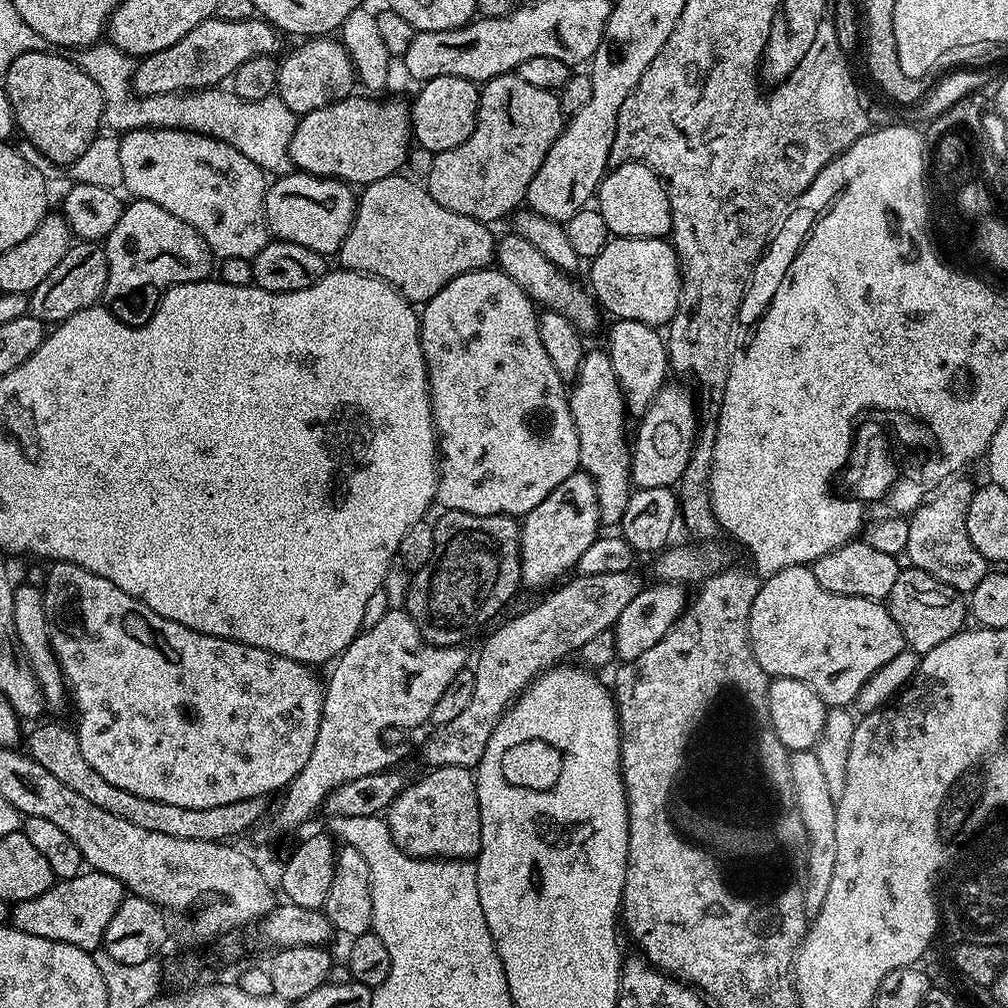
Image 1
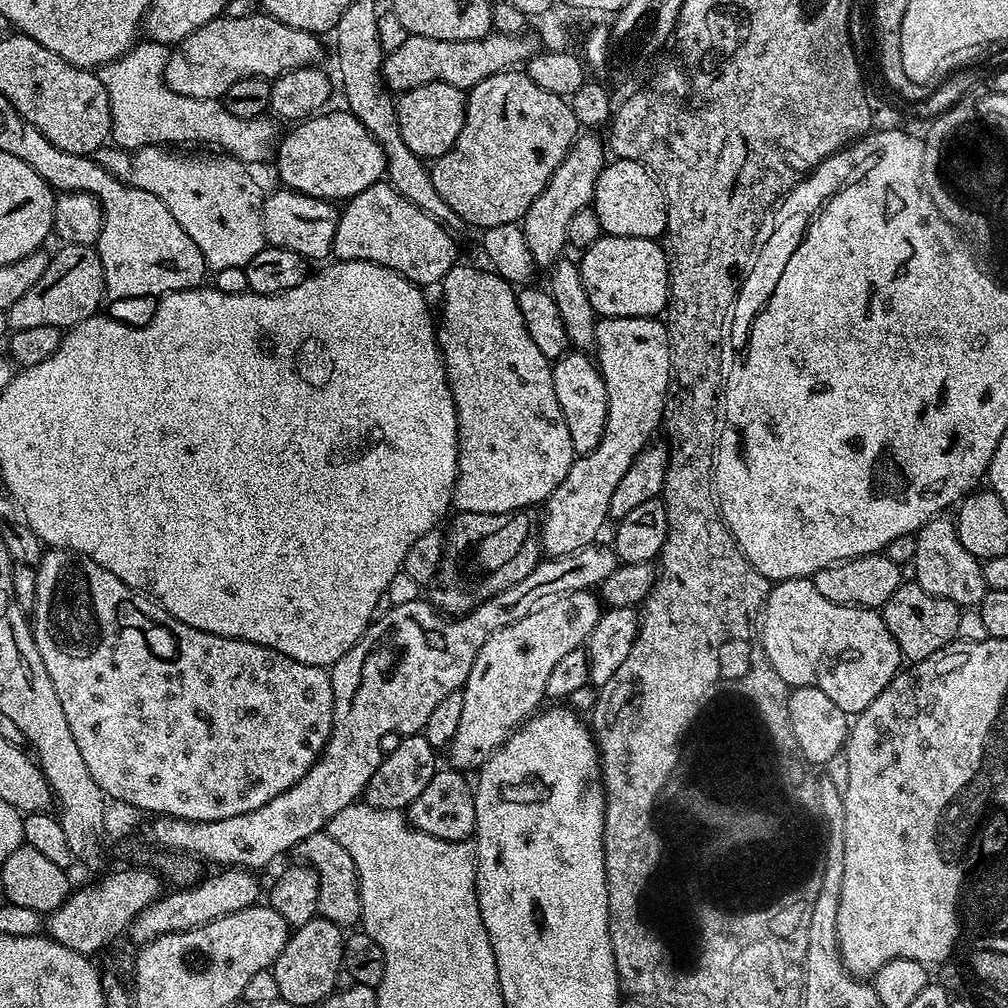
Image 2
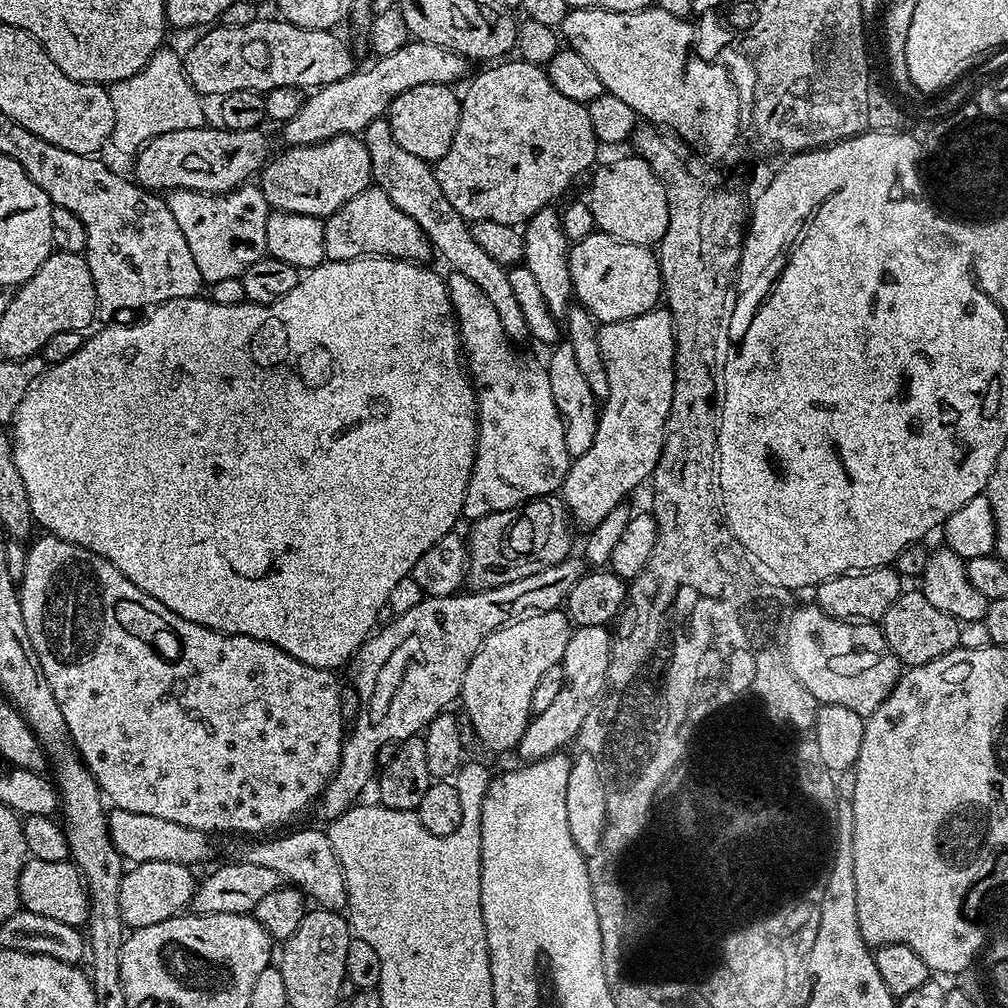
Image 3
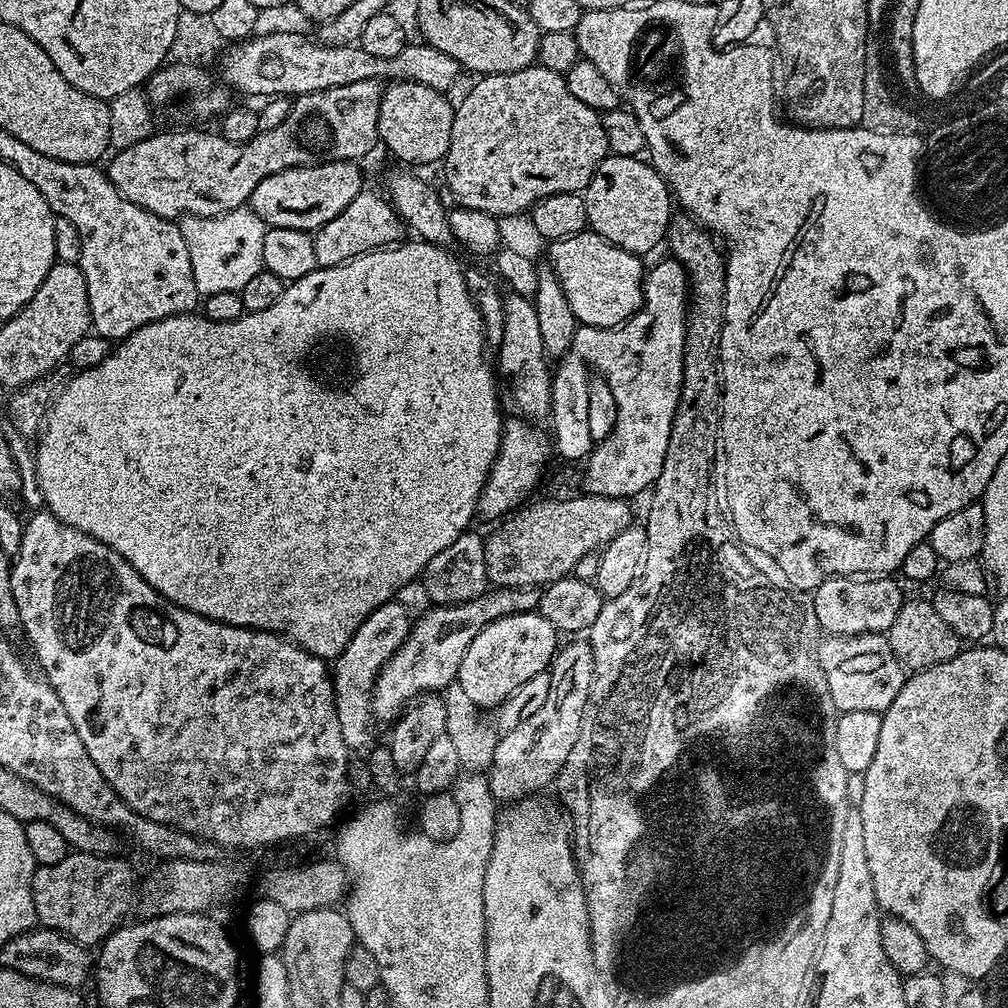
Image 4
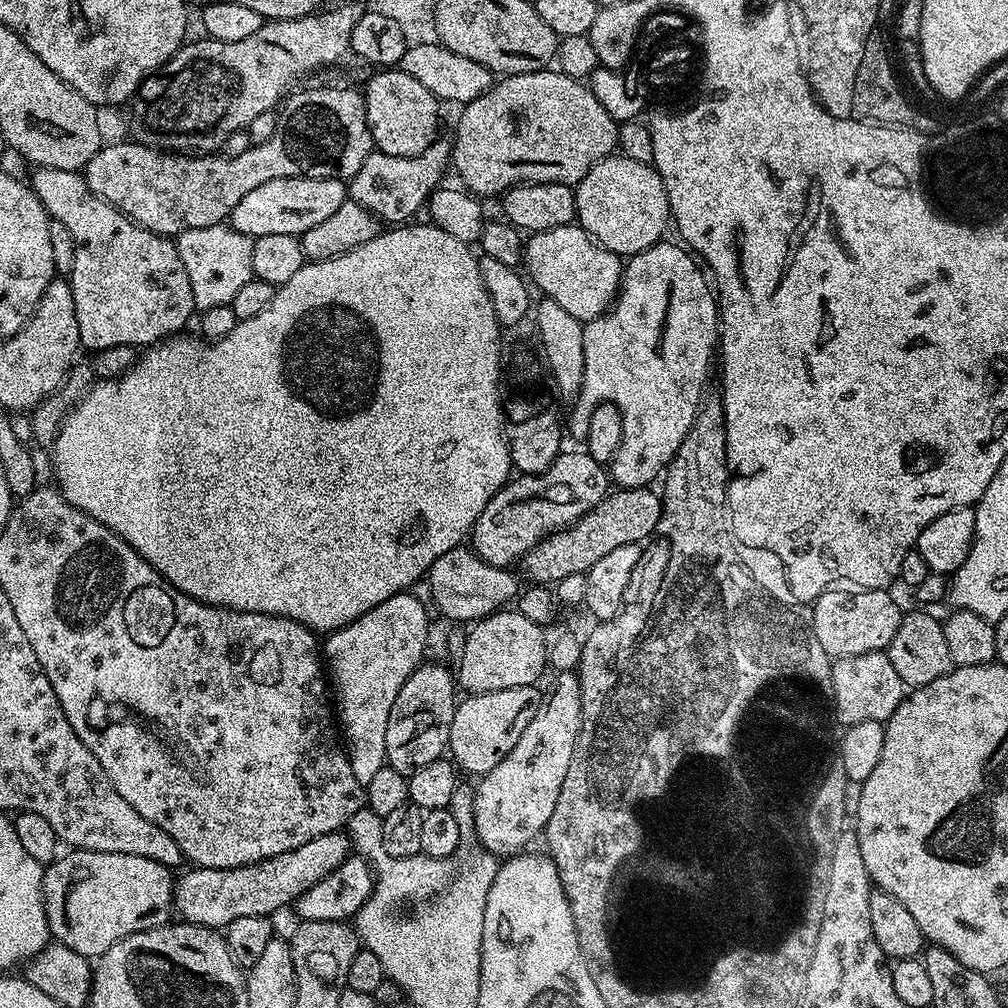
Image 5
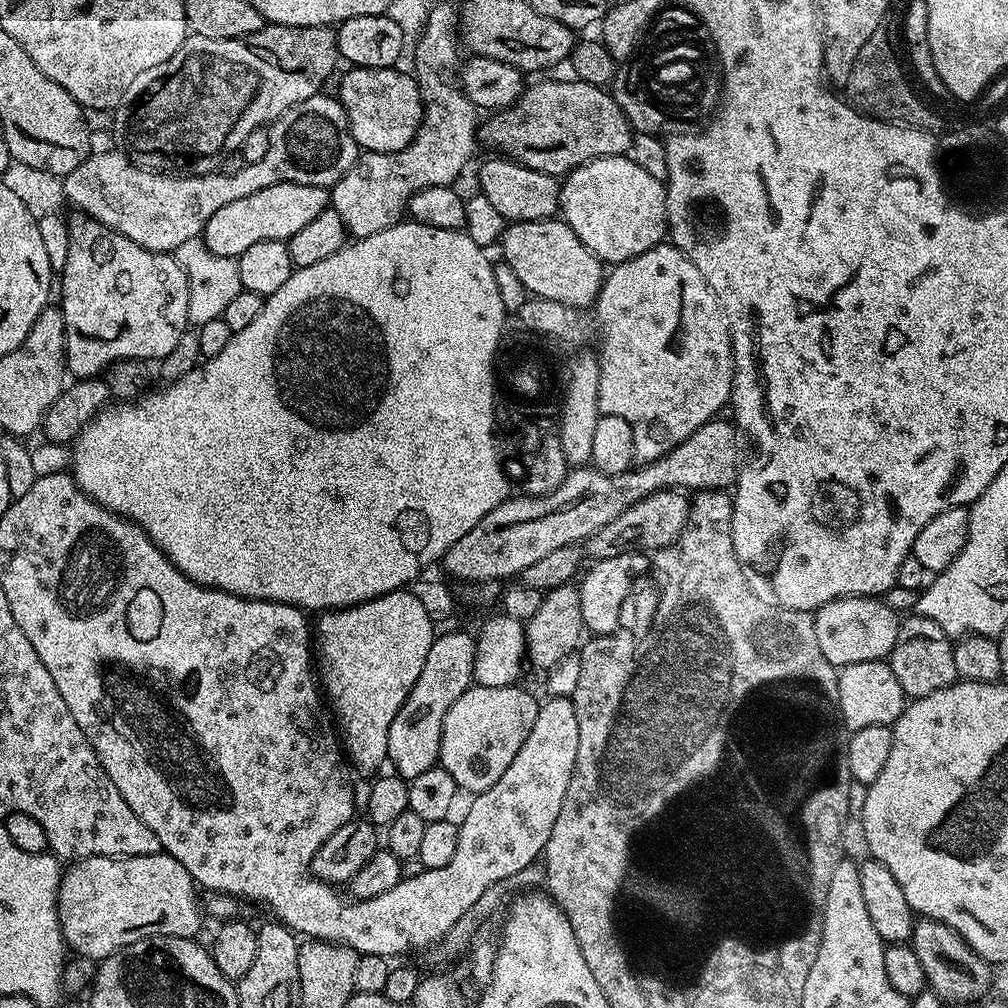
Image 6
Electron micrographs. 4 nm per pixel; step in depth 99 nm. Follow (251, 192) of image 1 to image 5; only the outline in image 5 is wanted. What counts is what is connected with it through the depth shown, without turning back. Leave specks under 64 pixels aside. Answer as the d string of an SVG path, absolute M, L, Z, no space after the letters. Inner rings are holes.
M227 223L188 228L175 237L175 241L178 258L182 258L182 266L186 266L186 278L190 278L190 290L194 294L196 308L201 313L222 304L231 305L238 289L254 278L253 237L234 230Z

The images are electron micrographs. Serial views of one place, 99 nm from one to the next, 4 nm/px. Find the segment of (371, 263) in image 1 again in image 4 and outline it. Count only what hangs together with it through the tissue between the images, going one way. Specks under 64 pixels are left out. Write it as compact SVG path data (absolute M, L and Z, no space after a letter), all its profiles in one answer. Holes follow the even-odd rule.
M361 190L354 202L330 218L322 227L315 229L312 241L314 242L314 258L321 268L338 266L355 256L361 256L364 252L373 252L375 248L389 247L401 239L400 228L402 221L400 215L392 207L391 203L383 195L376 192Z

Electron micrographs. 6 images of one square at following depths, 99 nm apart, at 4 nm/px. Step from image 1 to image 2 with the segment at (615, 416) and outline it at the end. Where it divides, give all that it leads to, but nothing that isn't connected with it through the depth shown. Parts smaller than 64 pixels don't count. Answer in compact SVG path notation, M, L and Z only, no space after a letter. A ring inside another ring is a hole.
M569 350L552 364L552 377L558 406L566 418L566 430L570 430L573 453L594 451L602 438L608 417L606 386L595 359L587 351Z

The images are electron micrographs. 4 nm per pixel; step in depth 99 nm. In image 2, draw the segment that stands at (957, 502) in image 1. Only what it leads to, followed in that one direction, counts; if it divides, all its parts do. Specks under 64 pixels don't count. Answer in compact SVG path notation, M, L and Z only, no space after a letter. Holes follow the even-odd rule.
M941 514L934 520L926 521L920 531L915 533L916 553L911 560L911 567L916 567L915 583L938 598L946 598L961 606L979 605L985 592L989 591L984 581L984 569L981 561L970 550L962 546L956 533L956 525L947 515Z

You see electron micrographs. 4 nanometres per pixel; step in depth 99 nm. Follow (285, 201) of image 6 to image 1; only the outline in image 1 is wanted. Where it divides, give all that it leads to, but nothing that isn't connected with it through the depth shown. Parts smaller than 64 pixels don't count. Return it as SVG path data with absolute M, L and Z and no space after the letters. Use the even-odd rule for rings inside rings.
M353 94L299 117L289 146L293 169L343 180L349 186L397 175L408 160L408 143L414 140L410 108L405 101L380 99L384 98Z

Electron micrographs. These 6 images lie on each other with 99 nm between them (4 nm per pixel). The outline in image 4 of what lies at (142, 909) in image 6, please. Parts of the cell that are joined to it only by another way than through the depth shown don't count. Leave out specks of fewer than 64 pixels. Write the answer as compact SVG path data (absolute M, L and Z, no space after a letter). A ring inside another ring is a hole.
M72 850L62 862L39 865L32 874L37 921L85 946L103 942L129 919L136 904L136 872L120 858Z

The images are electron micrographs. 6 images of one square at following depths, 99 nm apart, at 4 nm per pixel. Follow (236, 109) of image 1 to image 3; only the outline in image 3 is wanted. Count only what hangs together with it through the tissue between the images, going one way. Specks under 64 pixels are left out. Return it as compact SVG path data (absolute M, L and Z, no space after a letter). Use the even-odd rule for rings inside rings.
M161 45L160 49L151 56L150 62L138 74L109 85L108 93L114 109L114 130L111 131L109 143L122 154L134 156L155 137L173 133L176 130L203 128L207 123L202 97L184 76L183 55L169 46Z

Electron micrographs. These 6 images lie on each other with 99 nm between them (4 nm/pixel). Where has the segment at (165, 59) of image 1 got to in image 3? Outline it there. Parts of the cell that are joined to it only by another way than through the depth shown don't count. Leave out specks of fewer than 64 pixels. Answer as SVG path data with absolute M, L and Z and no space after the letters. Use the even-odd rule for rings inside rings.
M258 18L250 22L250 26L209 27L205 31L209 32L201 40L194 41L189 52L183 53L184 76L194 90L204 98L219 98L226 94L234 94L234 90L254 90L265 94L274 88L315 90L330 82L346 78L357 67L351 50L335 36L335 31L326 28L300 28L283 18L275 19Z

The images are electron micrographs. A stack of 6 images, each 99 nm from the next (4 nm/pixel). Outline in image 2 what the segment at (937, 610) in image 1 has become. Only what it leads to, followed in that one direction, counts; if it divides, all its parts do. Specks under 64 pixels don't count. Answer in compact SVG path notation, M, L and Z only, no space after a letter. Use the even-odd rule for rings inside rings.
M904 582L884 604L882 615L890 634L894 634L894 642L898 642L900 655L905 661L915 662L922 658L930 658L938 650L961 635L961 605L950 602L946 598L938 598L915 582Z

